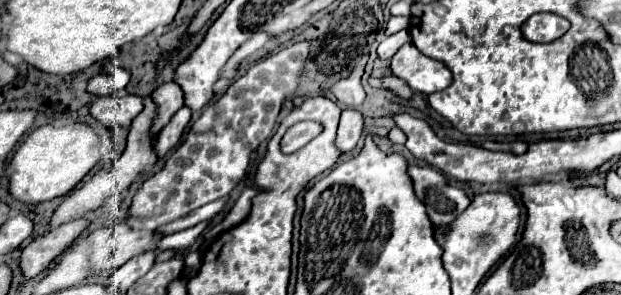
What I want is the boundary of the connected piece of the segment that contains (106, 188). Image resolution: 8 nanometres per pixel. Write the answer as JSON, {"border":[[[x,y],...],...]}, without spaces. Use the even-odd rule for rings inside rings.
{"border":[[[147,97],[147,99],[145,99],[145,109],[141,111],[141,115],[137,115],[137,119],[135,119],[133,125],[131,125],[125,153],[115,161],[115,165],[113,165],[113,169],[111,169],[109,173],[95,173],[95,175],[93,175],[91,179],[87,179],[79,189],[75,189],[73,195],[67,195],[67,197],[63,199],[63,203],[57,207],[57,211],[55,211],[53,219],[51,219],[51,227],[59,227],[59,225],[67,223],[69,219],[73,219],[73,217],[77,217],[77,215],[85,215],[85,213],[89,213],[89,211],[101,207],[101,205],[107,201],[107,197],[117,195],[117,193],[121,193],[123,189],[127,189],[127,187],[135,181],[135,177],[137,177],[147,165],[153,165],[153,163],[157,161],[155,149],[153,149],[153,145],[151,145],[151,141],[149,141],[149,135],[147,135],[147,129],[149,129],[149,125],[151,125],[153,115],[155,115],[155,105],[153,105],[151,97]]]}

